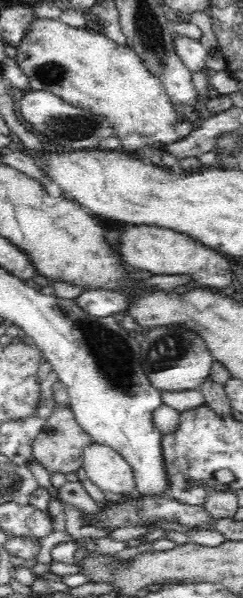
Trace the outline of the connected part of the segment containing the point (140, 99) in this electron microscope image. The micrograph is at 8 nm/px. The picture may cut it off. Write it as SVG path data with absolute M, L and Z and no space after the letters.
M36 17L33 26L29 28L29 32L17 48L16 59L19 67L29 77L30 90L44 89L79 110L105 119L109 123L110 134L118 140L120 152L141 152L145 148L159 149L171 146L175 142L185 140L197 126L195 122L185 118L181 107L166 93L165 85L159 76L149 70L134 50L127 44L115 44L97 29L91 30L88 27L75 30L61 24L57 19Z

